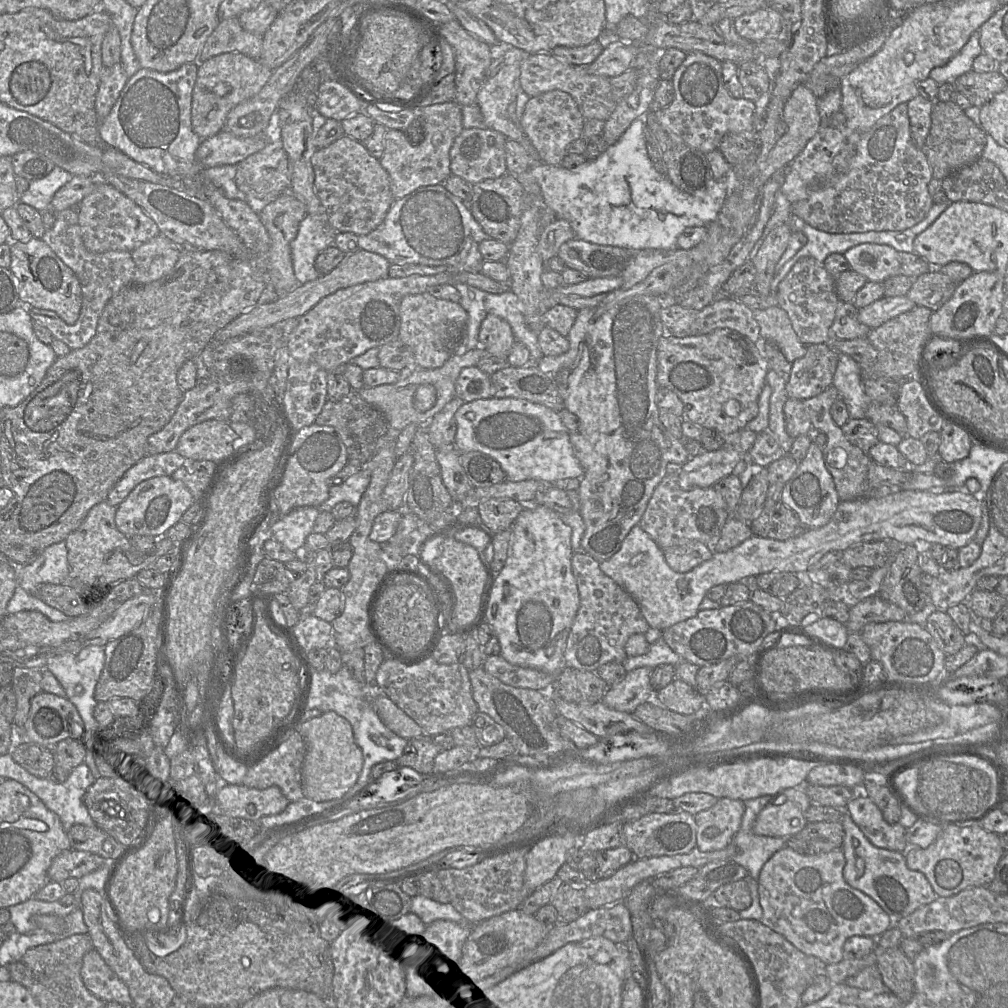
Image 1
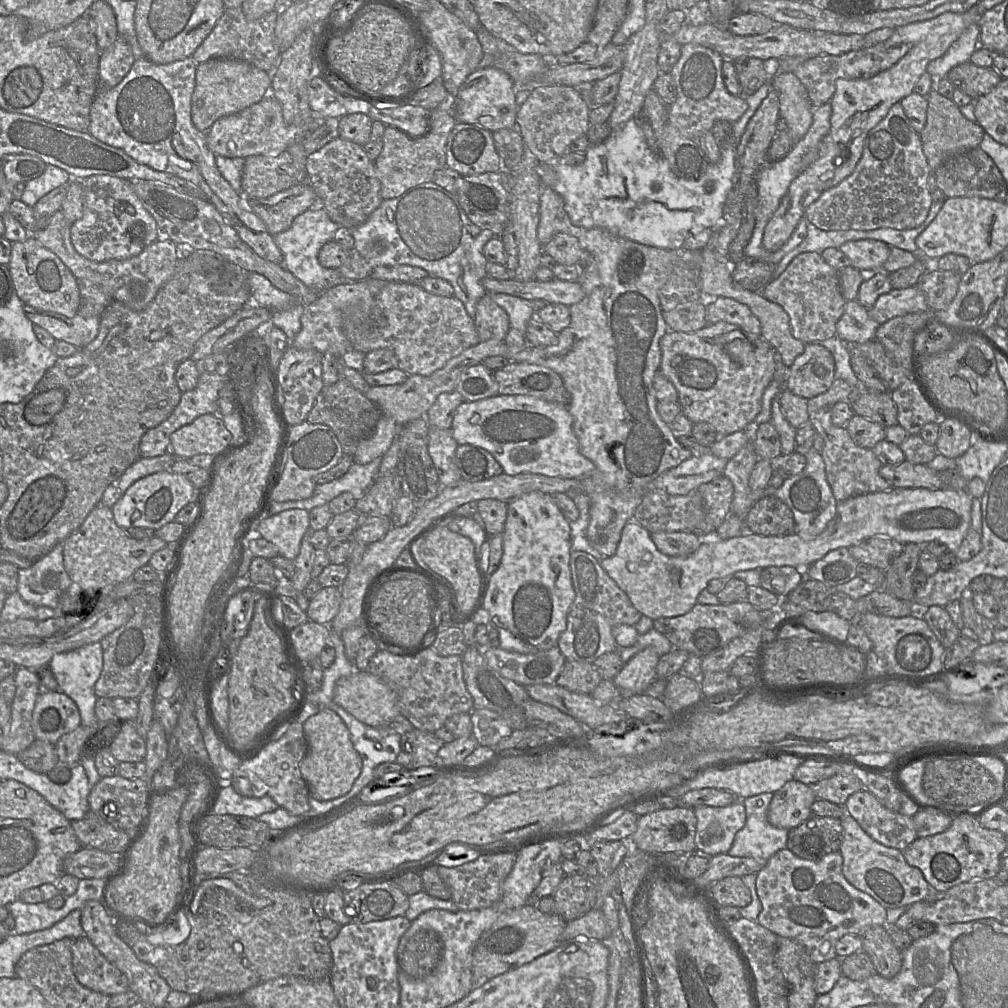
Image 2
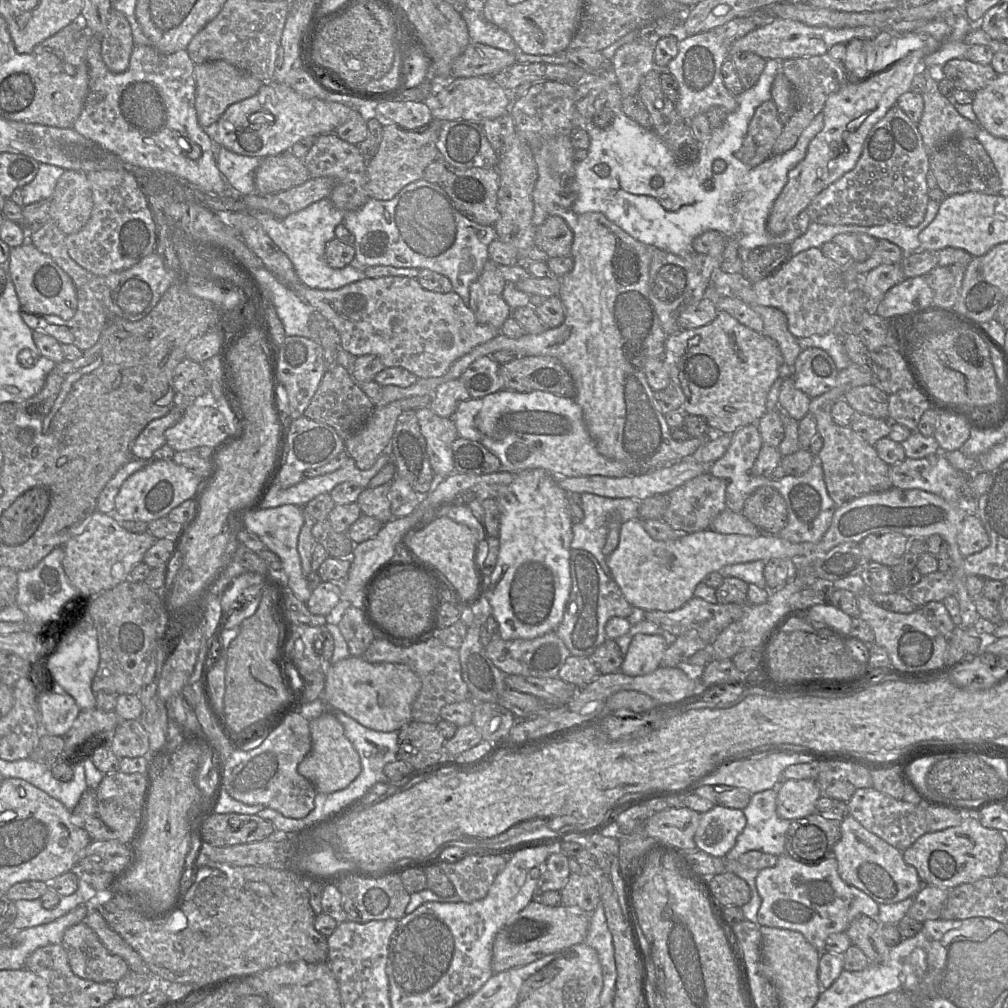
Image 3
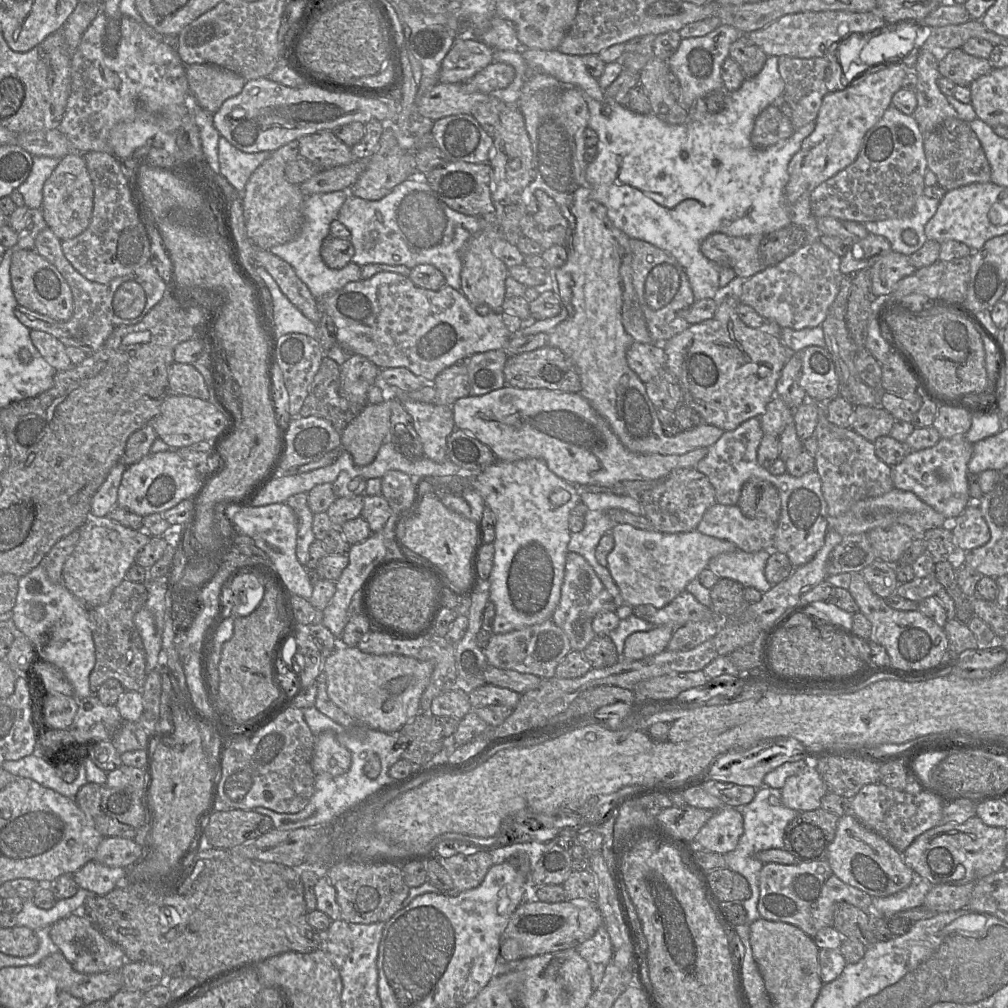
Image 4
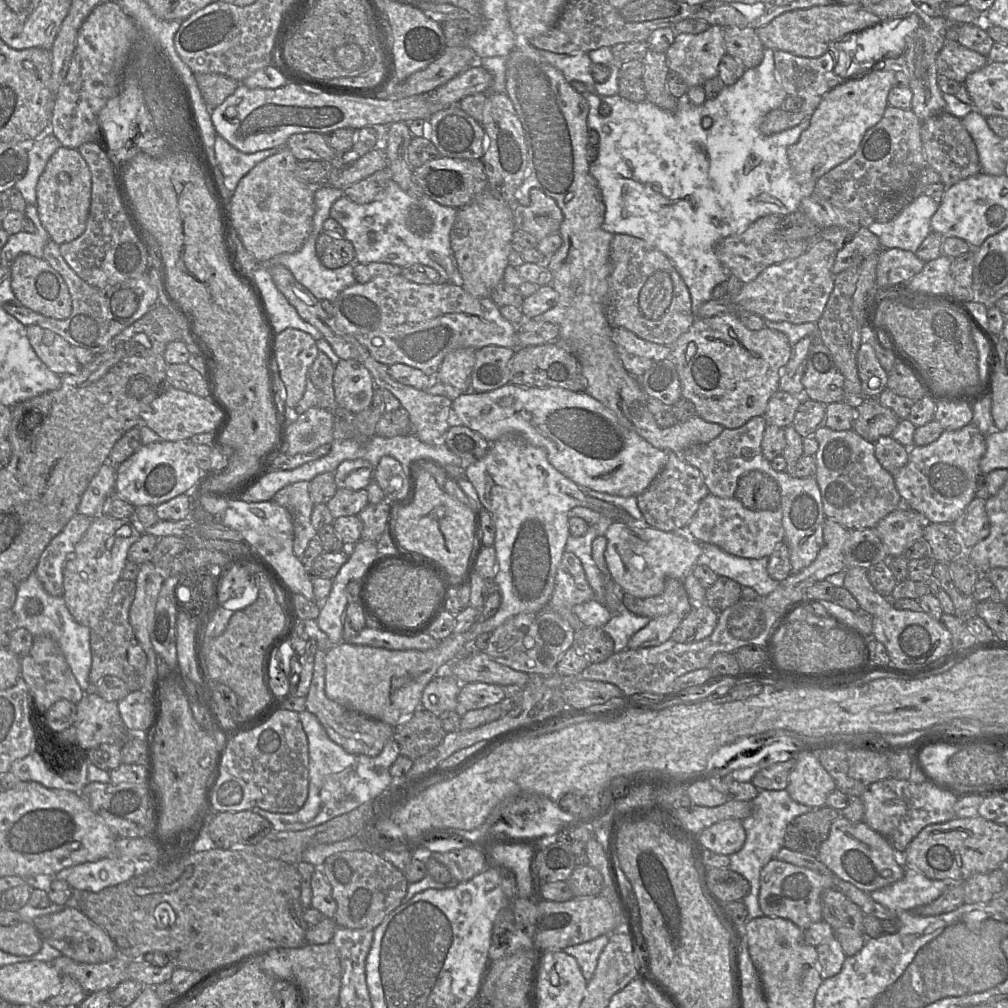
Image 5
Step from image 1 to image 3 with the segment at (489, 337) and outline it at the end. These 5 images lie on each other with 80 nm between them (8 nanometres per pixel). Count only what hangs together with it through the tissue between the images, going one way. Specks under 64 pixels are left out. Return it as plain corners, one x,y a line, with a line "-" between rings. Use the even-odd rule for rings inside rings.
489,261
470,285
468,305
480,323
501,329
505,320
512,315
512,309
502,296
505,284
499,265

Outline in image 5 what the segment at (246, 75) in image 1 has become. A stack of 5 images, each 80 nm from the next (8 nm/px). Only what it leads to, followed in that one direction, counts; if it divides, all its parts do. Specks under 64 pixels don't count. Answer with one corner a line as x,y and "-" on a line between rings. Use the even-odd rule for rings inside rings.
194,73
202,98
210,110
234,93
240,82
222,74

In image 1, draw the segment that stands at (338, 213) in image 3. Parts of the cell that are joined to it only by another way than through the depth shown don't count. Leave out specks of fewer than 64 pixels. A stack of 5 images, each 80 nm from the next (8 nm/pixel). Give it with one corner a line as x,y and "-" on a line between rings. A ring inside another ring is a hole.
307,214
301,221
296,237
291,242
293,270
299,283
317,279
320,274
315,268
317,256
334,244
337,231
329,221

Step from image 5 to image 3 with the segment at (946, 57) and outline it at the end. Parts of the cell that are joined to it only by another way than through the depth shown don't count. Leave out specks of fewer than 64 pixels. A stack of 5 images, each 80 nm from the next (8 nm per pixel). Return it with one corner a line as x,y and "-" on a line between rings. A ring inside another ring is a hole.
966,58
949,60
940,70
956,89
975,93
985,87
998,74
991,64
983,65

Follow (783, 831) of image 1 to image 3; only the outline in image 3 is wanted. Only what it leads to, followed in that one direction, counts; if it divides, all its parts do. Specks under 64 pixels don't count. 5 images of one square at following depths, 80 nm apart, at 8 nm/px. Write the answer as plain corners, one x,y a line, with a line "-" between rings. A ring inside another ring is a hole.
789,779
778,785
776,811
780,818
791,821
816,812
821,791
815,779

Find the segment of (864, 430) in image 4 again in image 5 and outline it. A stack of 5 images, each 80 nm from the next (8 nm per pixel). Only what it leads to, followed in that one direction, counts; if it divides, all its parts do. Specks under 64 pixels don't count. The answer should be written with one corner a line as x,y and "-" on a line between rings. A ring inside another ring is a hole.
863,398
855,403
853,429
865,440
876,443
882,436
891,436
900,418
877,398

